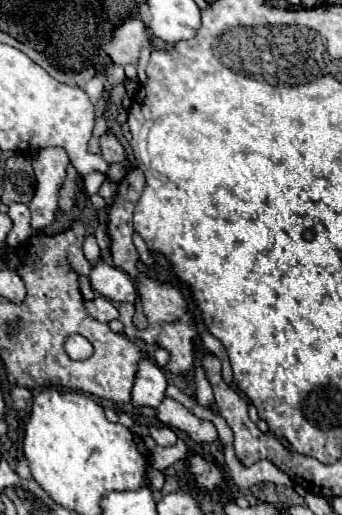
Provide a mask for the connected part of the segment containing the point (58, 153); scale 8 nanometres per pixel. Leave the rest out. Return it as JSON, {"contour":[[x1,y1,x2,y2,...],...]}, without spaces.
{"contour":[[58,146,42,148,38,150,38,156,34,156,32,166,38,180,36,194,30,202,30,212,32,212,30,224,34,230,42,230,54,222,54,214,58,210,58,188,66,178,68,164,70,158,66,150]]}

